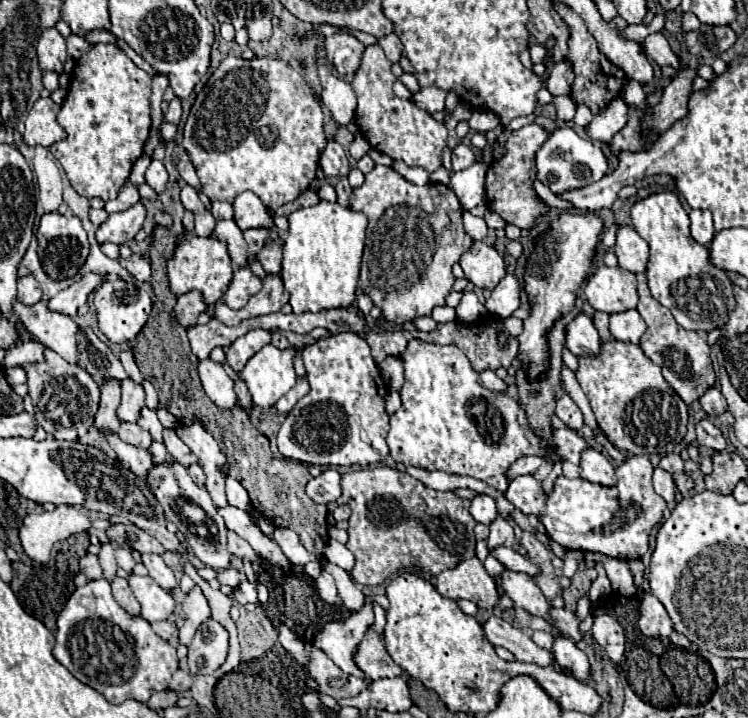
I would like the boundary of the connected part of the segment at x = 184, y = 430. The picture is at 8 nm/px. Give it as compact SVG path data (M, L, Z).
M194 421L190 425L180 423L176 427L178 437L192 449L192 453L198 457L198 465L206 473L206 489L214 501L216 507L228 505L226 493L224 493L224 483L228 475L228 465L226 465L226 455L218 443L218 439L206 429L202 421Z

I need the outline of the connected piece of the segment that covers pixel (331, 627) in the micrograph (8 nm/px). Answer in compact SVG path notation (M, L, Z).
M366 601L360 611L352 611L346 621L332 621L326 623L316 635L314 645L324 651L340 669L350 669L352 675L362 675L358 667L354 667L354 647L362 641L368 627L374 623L372 601Z

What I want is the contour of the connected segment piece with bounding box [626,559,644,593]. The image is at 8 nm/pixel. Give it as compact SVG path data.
M640 559L626 561L626 565L628 565L628 571L630 571L632 577L634 577L634 585L636 585L638 593L642 593L642 589L640 589L640 585L642 585L642 581L644 581L644 565L642 565L642 561L640 561Z

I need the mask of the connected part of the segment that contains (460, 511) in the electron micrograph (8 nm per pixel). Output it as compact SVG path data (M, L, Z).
M376 465L376 467L356 467L342 475L342 495L346 495L352 507L350 515L350 527L348 527L348 543L346 547L354 553L356 565L352 569L352 579L360 585L378 585L386 581L390 575L412 569L418 569L420 573L438 575L444 569L456 567L460 561L474 557L474 517L470 515L470 501L456 497L452 491L434 491L428 489L422 481L414 479L408 473L400 473L396 469L390 469L388 465Z

